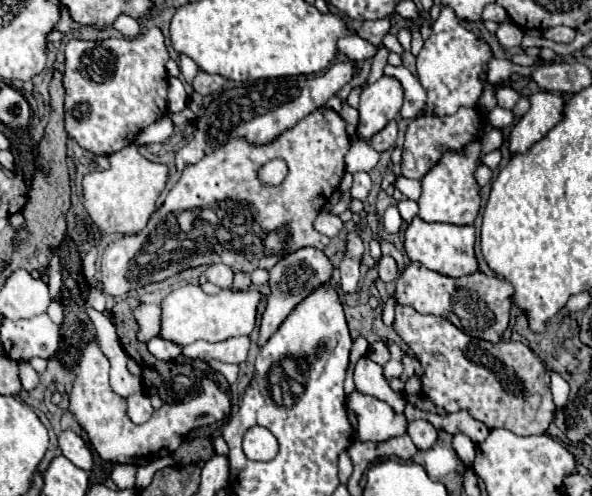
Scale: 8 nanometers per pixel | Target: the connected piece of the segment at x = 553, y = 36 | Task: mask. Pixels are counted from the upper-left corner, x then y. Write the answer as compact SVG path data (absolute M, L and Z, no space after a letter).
M553 27L553 29L545 29L543 37L555 43L571 43L575 39L575 31L571 27Z

